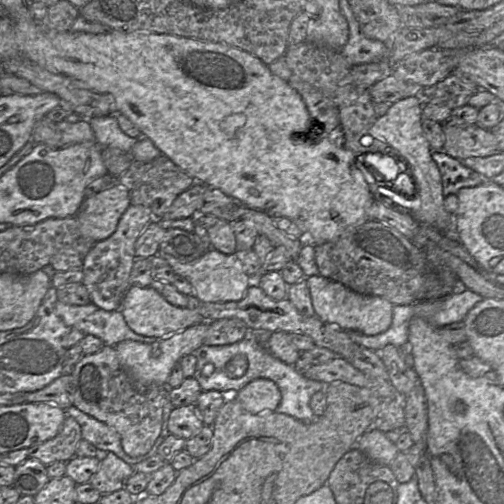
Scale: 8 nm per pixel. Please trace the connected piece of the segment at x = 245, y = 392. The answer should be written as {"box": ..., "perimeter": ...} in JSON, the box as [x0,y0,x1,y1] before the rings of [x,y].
{"box":[232,378,281,414],"perimeter":[[[258,378],[249,382],[232,396],[252,414],[273,412],[281,402],[279,387],[274,381],[266,378]]]}

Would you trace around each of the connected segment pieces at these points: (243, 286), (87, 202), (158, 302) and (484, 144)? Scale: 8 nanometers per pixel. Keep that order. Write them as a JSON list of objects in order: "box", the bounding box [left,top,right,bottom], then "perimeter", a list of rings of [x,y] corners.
[{"box":[158,249,254,302],"perimeter":[[[209,249],[199,259],[190,263],[180,262],[166,253],[158,253],[172,267],[175,274],[185,277],[195,290],[195,297],[201,302],[231,302],[241,300],[254,282],[244,271],[239,253],[226,255]]]},{"box":[75,184,130,242],"perimeter":[[[117,184],[85,198],[75,216],[83,236],[100,242],[110,237],[130,206],[130,192]]]},{"box":[121,285,204,337],"perimeter":[[[131,285],[121,303],[127,325],[137,334],[149,337],[170,337],[188,327],[204,322],[204,318],[195,310],[176,307],[150,286]]]},{"box":[442,122,497,159],"perimeter":[[[449,122],[442,124],[445,143],[442,151],[456,159],[486,157],[496,154],[497,142],[490,129],[476,125],[459,126]]]}]

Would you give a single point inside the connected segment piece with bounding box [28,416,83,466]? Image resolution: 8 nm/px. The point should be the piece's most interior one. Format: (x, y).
(61, 448)

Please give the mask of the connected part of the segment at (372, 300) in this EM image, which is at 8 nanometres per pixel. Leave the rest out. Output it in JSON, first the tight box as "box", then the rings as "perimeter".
{"box":[306,275,393,335],"perimeter":[[[313,275],[306,278],[315,314],[322,321],[334,324],[342,330],[355,330],[365,335],[386,331],[392,323],[393,304],[380,296],[364,295],[340,282]]]}

